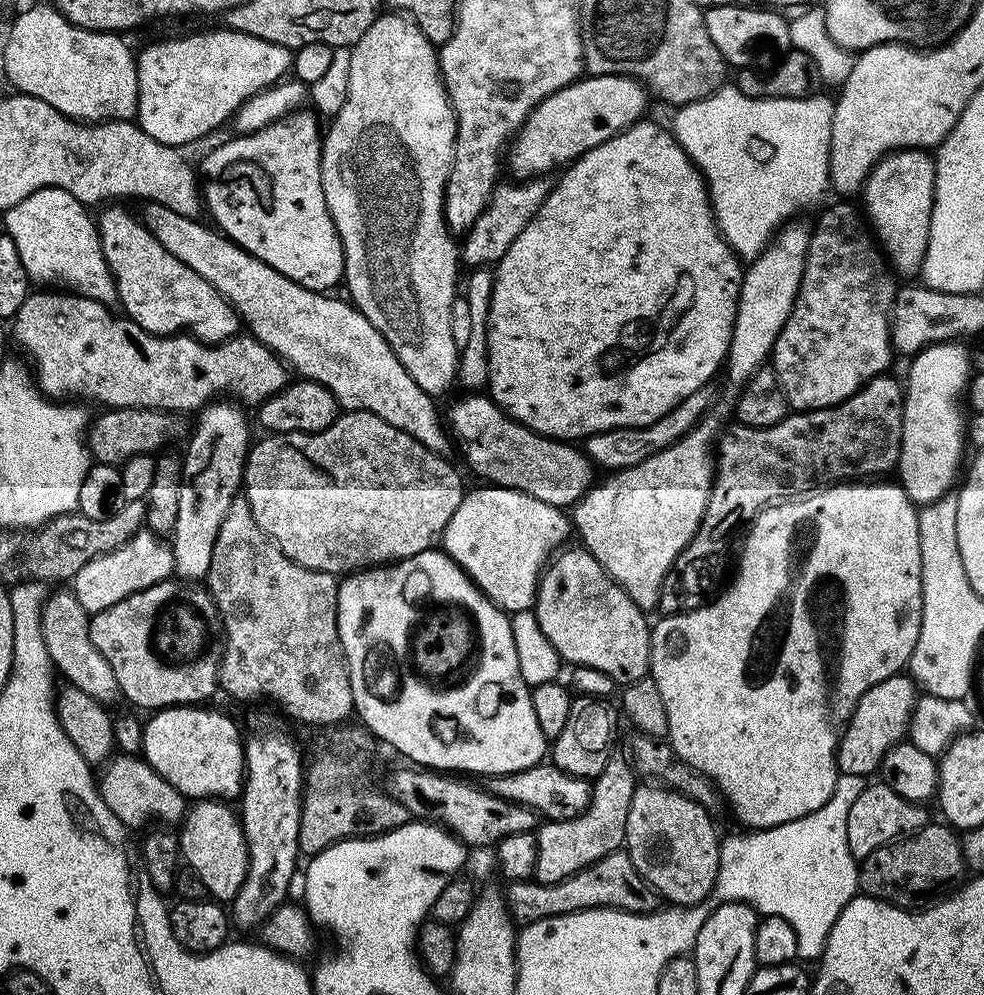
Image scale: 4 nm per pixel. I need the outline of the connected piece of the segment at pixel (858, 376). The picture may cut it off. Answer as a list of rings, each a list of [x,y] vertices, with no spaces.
[[[852,202],[832,204],[812,228],[806,270],[790,316],[772,347],[770,368],[784,392],[787,407],[798,412],[833,408],[853,396],[876,376],[885,375],[892,364],[892,307],[897,281],[880,251],[861,209]]]

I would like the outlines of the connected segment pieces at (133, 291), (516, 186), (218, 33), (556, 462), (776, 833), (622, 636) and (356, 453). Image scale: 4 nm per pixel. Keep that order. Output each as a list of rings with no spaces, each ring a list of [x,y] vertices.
[[[106,209],[98,216],[98,229],[102,252],[117,286],[118,304],[124,307],[121,308],[123,315],[142,326],[142,330],[153,332],[156,336],[187,334],[204,344],[223,344],[241,331],[242,321],[228,299],[218,294],[218,290],[214,290],[214,286],[210,286],[202,274],[194,274],[186,262],[178,262],[178,258],[174,258],[174,254],[170,254],[170,250],[166,250],[158,238],[154,238],[152,231],[137,217],[135,220],[126,209]]]
[[[533,178],[523,182],[511,182],[512,184],[497,183],[496,189],[492,192],[488,204],[482,210],[480,217],[473,222],[463,237],[458,248],[458,256],[461,261],[469,264],[469,269],[479,269],[481,266],[495,265],[510,250],[514,238],[526,230],[528,223],[534,218],[547,198],[550,191],[549,181],[544,178]]]
[[[227,26],[148,44],[136,56],[135,123],[150,138],[171,148],[192,144],[227,120],[229,123],[252,96],[279,85],[289,75],[293,55],[293,49],[234,32]]]
[[[484,394],[462,395],[446,412],[446,420],[451,435],[460,439],[465,462],[484,479],[481,481],[525,492],[561,510],[575,506],[594,483],[594,464],[584,452],[571,443],[533,432],[502,411],[487,395],[480,395]]]
[[[841,775],[834,794],[814,814],[777,828],[752,830],[744,834],[748,836],[725,839],[720,846],[715,899],[754,902],[761,917],[786,918],[798,938],[797,957],[801,961],[819,961],[834,922],[858,895],[860,873],[846,842],[846,818],[850,818],[850,806],[854,806],[865,786],[863,776]]]
[[[583,546],[575,547],[576,548],[565,547],[563,550],[557,551],[555,555],[549,559],[540,577],[534,601],[534,613],[537,618],[538,626],[542,630],[542,634],[546,636],[554,650],[557,651],[561,661],[568,663],[569,660],[569,662],[572,663],[572,666],[602,670],[602,674],[606,674],[611,680],[620,686],[633,684],[634,682],[645,679],[645,677],[649,675],[652,667],[652,659],[650,658],[650,650],[652,649],[652,628],[650,627],[650,620],[648,624],[647,618],[644,617],[647,616],[645,609],[638,607],[638,605],[628,597],[626,590],[622,590],[622,586],[618,586],[614,583],[614,581],[606,574],[606,570],[603,566],[596,561]]]
[[[345,411],[337,415],[336,421],[326,430],[321,432],[282,432],[279,434],[268,434],[251,445],[248,449],[248,461],[244,464],[244,482],[242,485],[243,499],[248,501],[250,512],[254,514],[254,522],[258,522],[260,529],[268,535],[295,564],[306,566],[310,570],[328,572],[337,578],[345,574],[351,574],[366,568],[374,568],[391,564],[398,560],[405,560],[414,554],[422,554],[433,547],[432,544],[443,537],[446,530],[446,522],[454,518],[454,510],[462,502],[466,491],[466,485],[462,477],[456,473],[452,464],[444,461],[445,457],[439,452],[432,452],[422,442],[418,442],[410,434],[390,426],[382,418],[378,418],[369,412]]]

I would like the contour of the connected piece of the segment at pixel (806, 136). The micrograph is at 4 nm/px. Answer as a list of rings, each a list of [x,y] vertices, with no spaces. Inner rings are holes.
[[[725,86],[698,102],[679,105],[676,117],[670,123],[676,140],[686,150],[704,175],[708,197],[712,199],[712,212],[724,240],[741,261],[751,262],[776,229],[793,219],[803,208],[816,204],[829,191],[830,138],[832,137],[833,97],[813,94],[802,100],[773,100],[748,97],[736,88]]]

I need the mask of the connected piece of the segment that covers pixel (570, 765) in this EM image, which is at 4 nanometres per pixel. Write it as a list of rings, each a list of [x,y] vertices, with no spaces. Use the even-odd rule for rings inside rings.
[[[577,695],[574,700],[576,709],[566,718],[562,734],[551,741],[550,763],[570,776],[577,776],[589,782],[606,770],[606,762],[614,755],[612,735],[616,732],[616,720],[607,699],[598,696]]]

